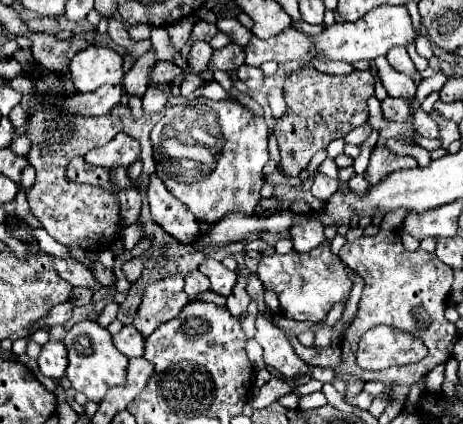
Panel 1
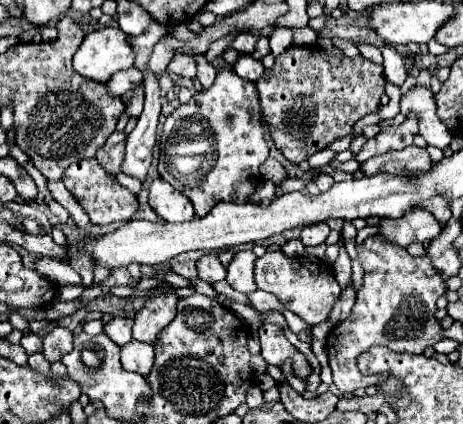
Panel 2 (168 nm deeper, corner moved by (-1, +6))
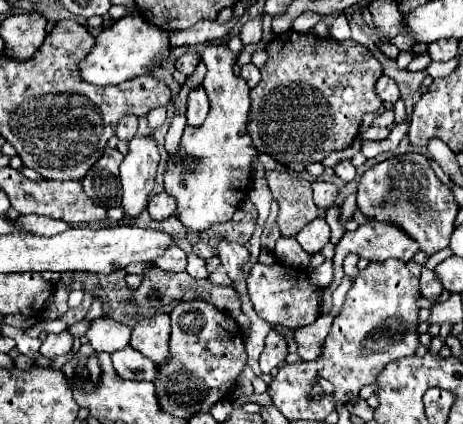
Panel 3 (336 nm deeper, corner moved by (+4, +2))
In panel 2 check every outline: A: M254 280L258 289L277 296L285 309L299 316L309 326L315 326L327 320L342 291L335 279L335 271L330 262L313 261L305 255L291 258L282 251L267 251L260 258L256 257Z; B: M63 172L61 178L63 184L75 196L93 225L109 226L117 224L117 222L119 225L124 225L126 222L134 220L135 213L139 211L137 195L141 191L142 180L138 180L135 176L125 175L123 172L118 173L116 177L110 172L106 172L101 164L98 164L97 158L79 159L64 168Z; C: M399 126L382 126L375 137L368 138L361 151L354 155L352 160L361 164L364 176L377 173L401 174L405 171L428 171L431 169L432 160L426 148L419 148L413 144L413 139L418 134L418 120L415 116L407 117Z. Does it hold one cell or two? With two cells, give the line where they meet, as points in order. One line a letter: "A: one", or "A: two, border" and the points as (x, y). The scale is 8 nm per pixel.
A: one
B: two, border (117, 177), (116, 179), (123, 186), (136, 195)
C: two, border (413, 144), (411, 143), (401, 149), (374, 155), (361, 164)

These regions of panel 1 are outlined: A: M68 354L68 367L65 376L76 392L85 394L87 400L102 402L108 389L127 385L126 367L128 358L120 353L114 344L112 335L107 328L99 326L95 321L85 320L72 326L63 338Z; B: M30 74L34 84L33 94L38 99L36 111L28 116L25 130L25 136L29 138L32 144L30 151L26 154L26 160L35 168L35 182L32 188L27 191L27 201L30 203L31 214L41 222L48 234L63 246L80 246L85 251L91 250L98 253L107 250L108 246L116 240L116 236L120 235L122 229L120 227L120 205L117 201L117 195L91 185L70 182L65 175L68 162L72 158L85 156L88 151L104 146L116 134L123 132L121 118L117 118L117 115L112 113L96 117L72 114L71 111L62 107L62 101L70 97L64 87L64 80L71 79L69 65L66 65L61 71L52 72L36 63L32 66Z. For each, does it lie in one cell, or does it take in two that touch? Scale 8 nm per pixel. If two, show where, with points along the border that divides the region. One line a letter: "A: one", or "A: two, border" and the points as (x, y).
A: one
B: one

